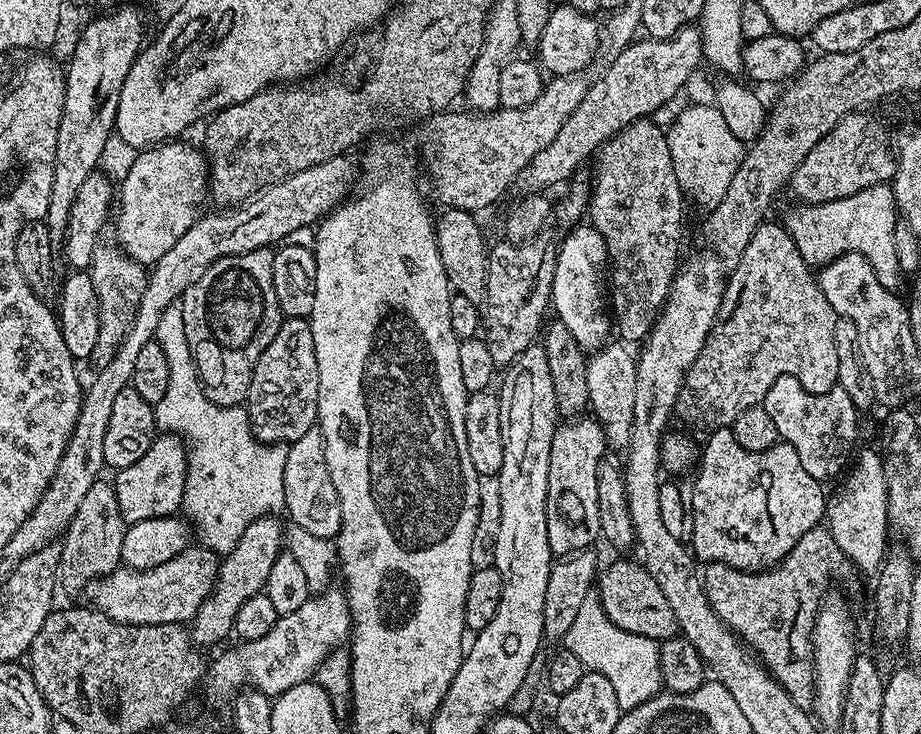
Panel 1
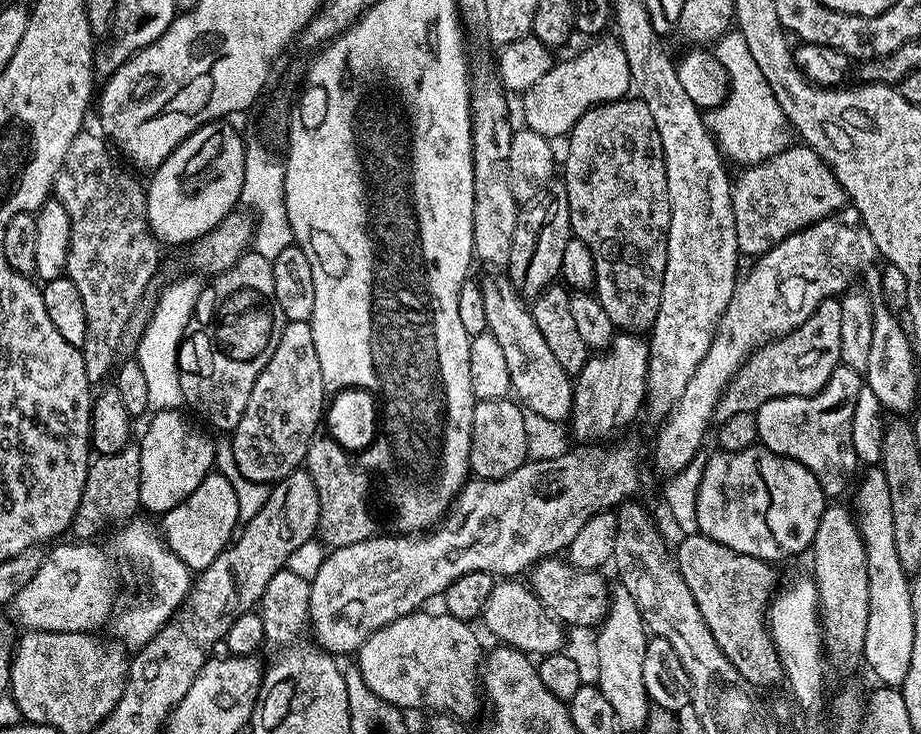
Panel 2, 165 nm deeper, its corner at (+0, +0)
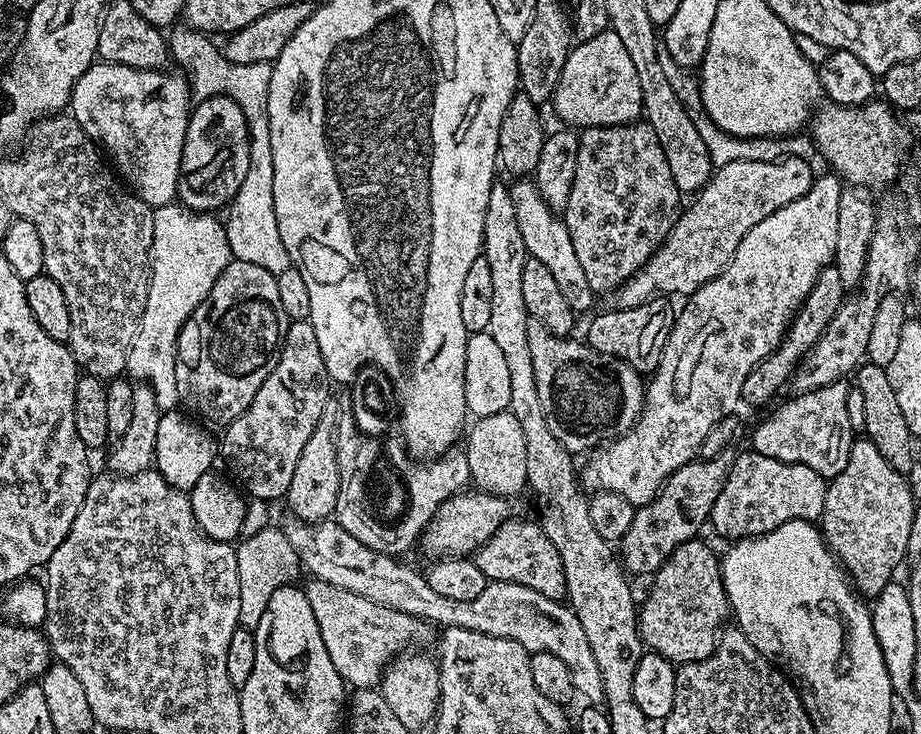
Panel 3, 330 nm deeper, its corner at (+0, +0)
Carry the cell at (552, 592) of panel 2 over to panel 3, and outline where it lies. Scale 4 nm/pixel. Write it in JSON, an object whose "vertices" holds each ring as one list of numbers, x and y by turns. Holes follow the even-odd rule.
{"vertices":[[509,518,498,530,494,530,491,538,476,549,474,559,478,570,486,574,489,580,505,580,522,586,530,586,530,590,538,590,551,600,560,600,566,593,566,574,562,570,562,558,558,558,558,550,554,550,554,542,546,538,535,519,515,520]]}

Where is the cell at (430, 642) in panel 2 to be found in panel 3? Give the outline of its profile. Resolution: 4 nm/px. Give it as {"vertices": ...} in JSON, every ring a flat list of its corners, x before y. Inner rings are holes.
{"vertices":[[315,578,309,579,309,581,309,584,305,583,303,585,303,590,310,602,310,610,314,610,314,618,318,618,318,630,322,630,322,642,326,642,326,654,330,654,330,662,334,662,334,670,338,670,338,674,344,679,345,685,351,686,353,689,370,688,379,685,380,677,384,675,385,668,388,667,388,663,393,658,399,656,401,652,411,649,413,646,424,646,420,644,426,643,431,638,432,632,434,636,433,625,426,620,419,620,417,616,411,616,402,610,390,610,386,606,378,606,378,602,370,602,370,598,362,598,350,590,342,590,338,586,330,586,330,582,322,582]]}

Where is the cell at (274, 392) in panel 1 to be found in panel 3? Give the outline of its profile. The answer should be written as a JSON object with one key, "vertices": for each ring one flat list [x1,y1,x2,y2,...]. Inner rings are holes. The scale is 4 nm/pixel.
{"vertices":[[291,321,284,332,284,345,280,347,274,370,262,382,248,409,223,429,224,440,222,436,218,448,222,460,233,472,231,475,249,497,267,502,287,497,294,466,298,466,298,454,302,454,310,434,314,434,314,426,318,426,318,418,329,407,328,384,330,377,326,362,322,362,312,321]]}

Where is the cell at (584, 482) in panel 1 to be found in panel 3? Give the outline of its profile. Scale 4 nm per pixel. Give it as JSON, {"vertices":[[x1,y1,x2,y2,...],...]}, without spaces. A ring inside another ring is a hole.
{"vertices":[[653,298,633,308,613,307,612,312,596,316,588,324,587,344,605,358,624,360,641,374,655,372,672,329,674,308,664,298]]}

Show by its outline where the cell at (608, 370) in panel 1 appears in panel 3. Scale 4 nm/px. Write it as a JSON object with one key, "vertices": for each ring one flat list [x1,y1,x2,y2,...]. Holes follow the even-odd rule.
{"vertices":[[516,178,511,181,508,193,514,202,518,230,522,233,524,249,529,257,538,262,543,262,554,274,558,281,566,302,570,302,572,311,583,314,592,304,594,293,590,282,586,282,586,273,582,271,582,265,578,263,578,254,574,254,574,242,570,242,570,230,564,225,563,219,552,211,550,206,542,198,542,194,536,189,535,183,528,178]]}

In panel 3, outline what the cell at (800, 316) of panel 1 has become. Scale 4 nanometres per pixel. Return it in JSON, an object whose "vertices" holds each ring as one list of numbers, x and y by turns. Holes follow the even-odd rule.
{"vertices":[[835,266,823,268,816,279,815,289,806,297,800,311,796,313,790,325,790,331,780,341,780,345,764,359,759,368,754,369,746,378,746,382,742,386,742,400,745,405,747,403,769,403,768,405,771,405,773,403,771,400,784,387,786,389,789,387,792,376,800,364,800,360,816,345,818,338,822,338,822,334,830,326,830,320,834,318,834,314,838,314,844,299,846,299,846,289,842,278,838,274,838,270]]}

